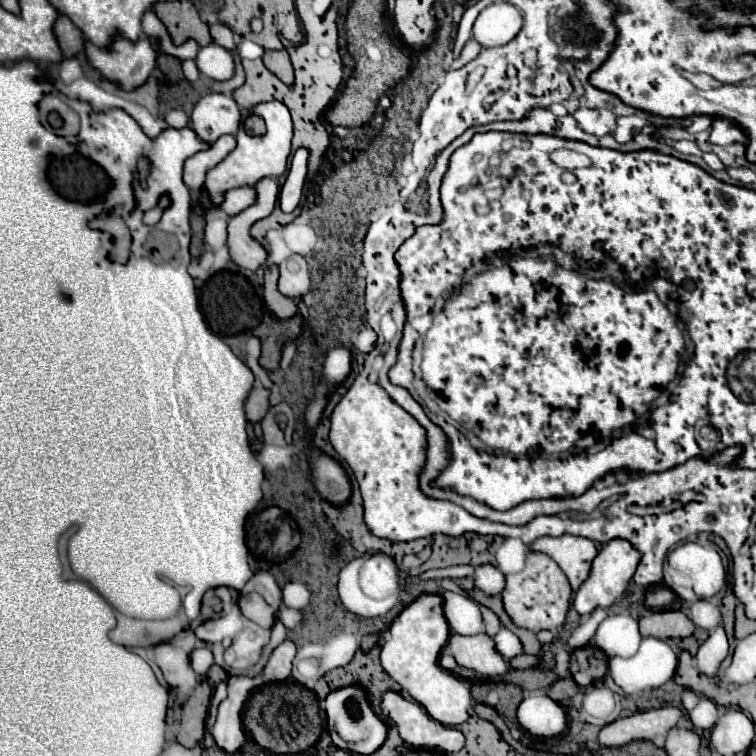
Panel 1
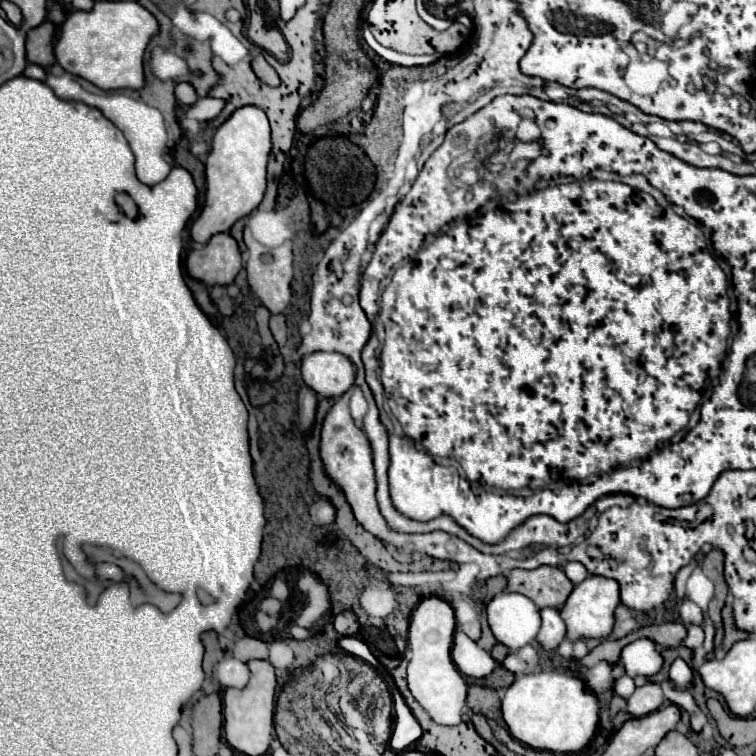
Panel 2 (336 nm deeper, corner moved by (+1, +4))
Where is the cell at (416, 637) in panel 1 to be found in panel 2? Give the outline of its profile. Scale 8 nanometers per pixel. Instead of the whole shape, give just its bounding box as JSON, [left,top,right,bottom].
[408,596,468,724]

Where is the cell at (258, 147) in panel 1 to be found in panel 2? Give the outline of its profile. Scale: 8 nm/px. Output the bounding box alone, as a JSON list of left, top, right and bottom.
[190,106,272,244]

